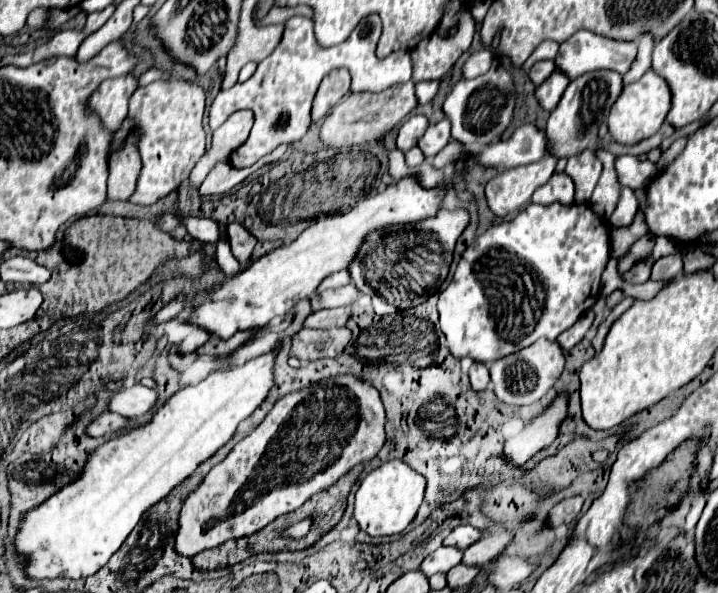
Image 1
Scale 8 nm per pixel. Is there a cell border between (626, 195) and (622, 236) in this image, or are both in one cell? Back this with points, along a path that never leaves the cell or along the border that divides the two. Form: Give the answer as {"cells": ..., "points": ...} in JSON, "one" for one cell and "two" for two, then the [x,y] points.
{"cells":"two","points":[[611,227],[615,228],[627,226],[633,222],[633,219],[635,218],[635,215],[638,212],[638,199],[636,198],[635,190]]}

